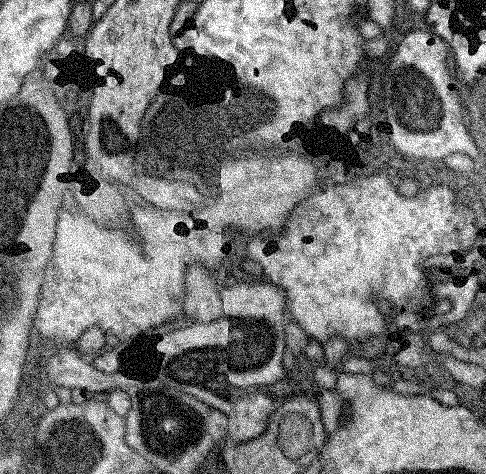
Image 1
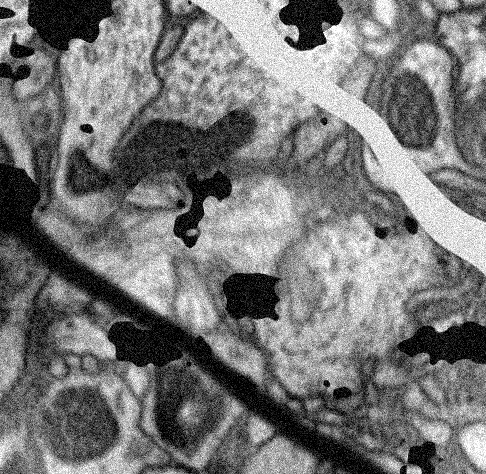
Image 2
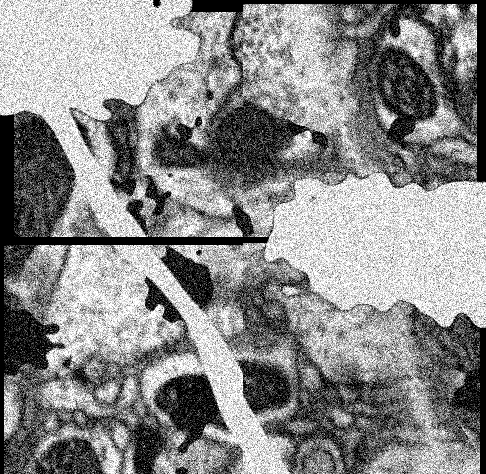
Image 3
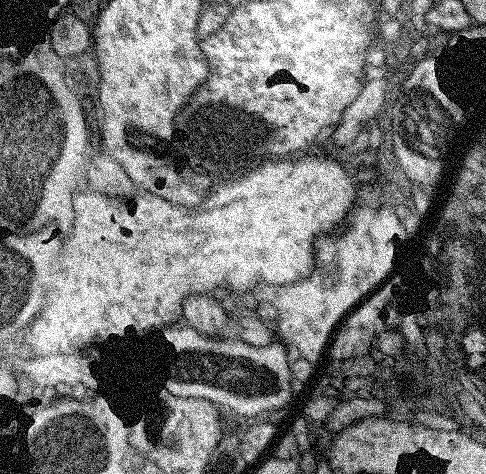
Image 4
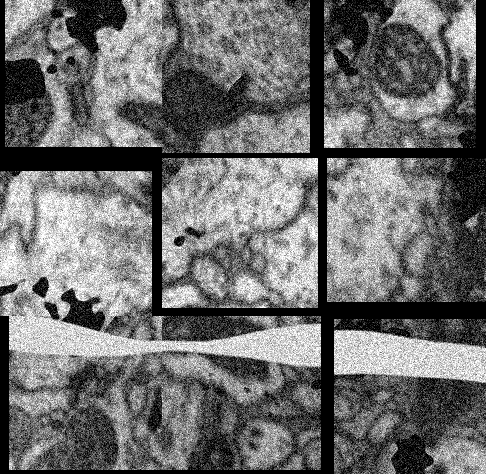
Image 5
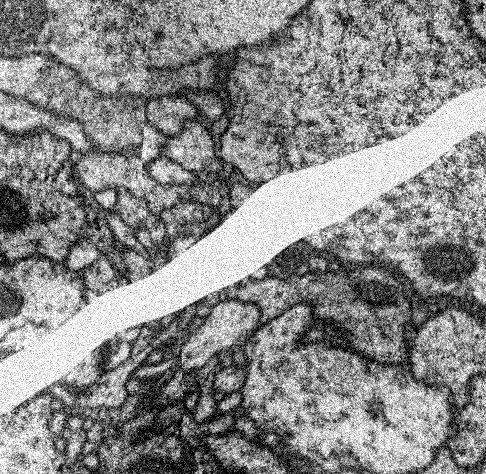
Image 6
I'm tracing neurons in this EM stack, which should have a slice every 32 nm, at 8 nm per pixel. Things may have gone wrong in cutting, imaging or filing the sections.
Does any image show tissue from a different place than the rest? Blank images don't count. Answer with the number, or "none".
6

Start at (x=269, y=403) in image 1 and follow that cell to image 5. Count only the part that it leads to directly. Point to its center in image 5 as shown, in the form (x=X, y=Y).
(x=266, y=444)

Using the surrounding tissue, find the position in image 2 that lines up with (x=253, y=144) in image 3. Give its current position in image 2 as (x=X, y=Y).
(x=206, y=144)

